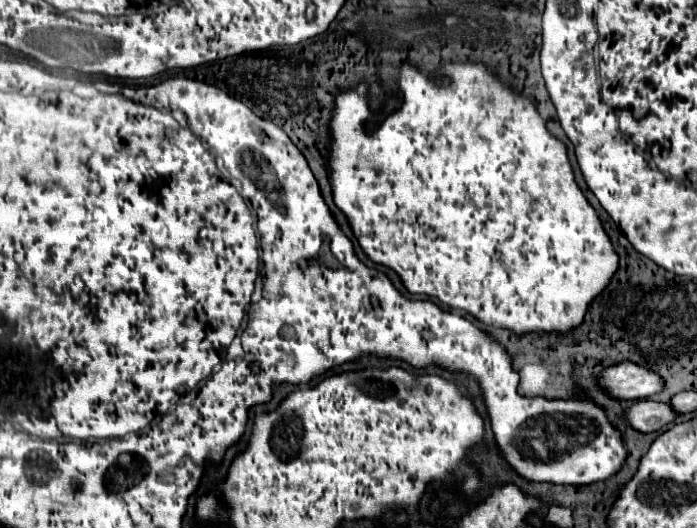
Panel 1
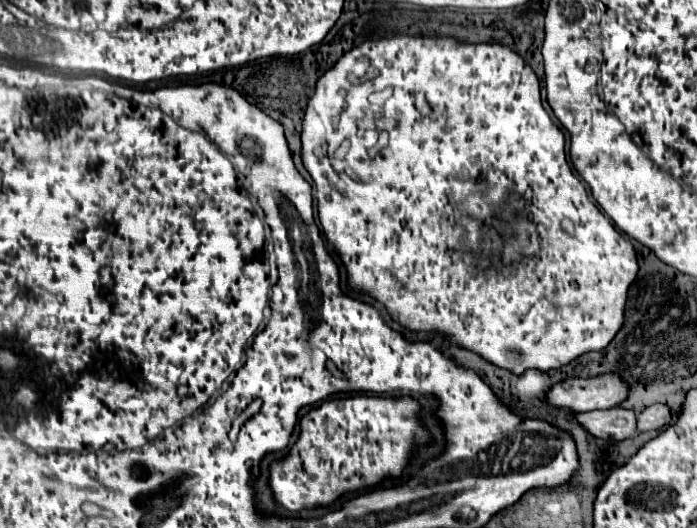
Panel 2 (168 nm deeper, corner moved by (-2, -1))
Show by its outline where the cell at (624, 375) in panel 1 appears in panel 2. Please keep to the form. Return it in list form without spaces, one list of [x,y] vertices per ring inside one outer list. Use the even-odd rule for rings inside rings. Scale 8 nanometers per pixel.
[[[618,375],[600,377],[568,377],[546,391],[544,401],[556,409],[566,411],[594,411],[610,409],[622,403],[628,395],[626,383]]]

